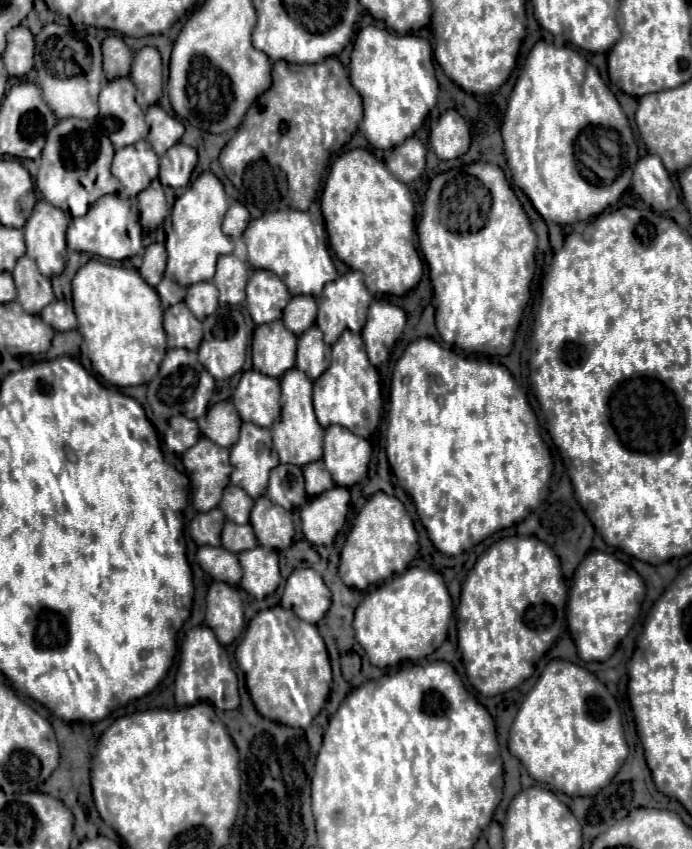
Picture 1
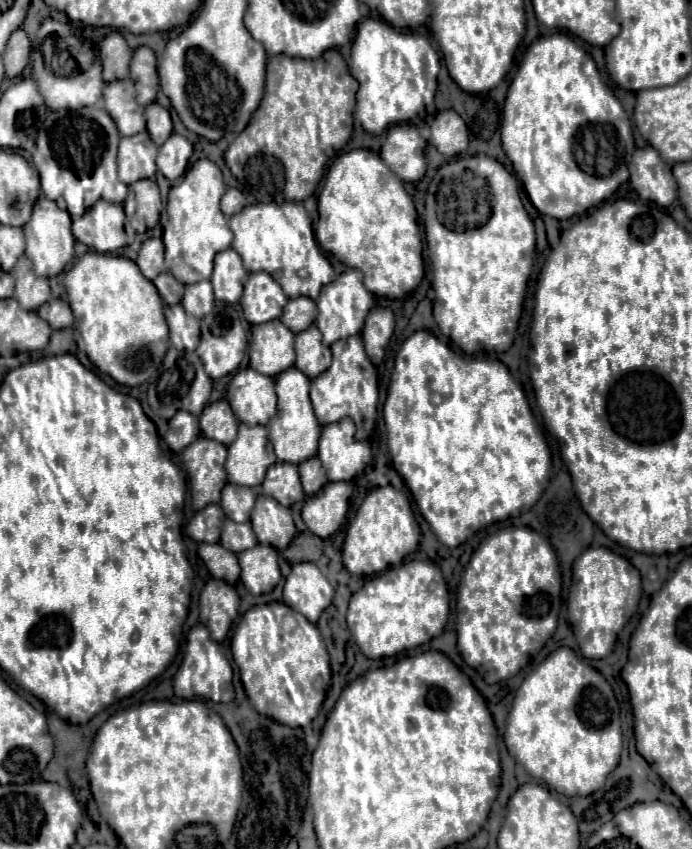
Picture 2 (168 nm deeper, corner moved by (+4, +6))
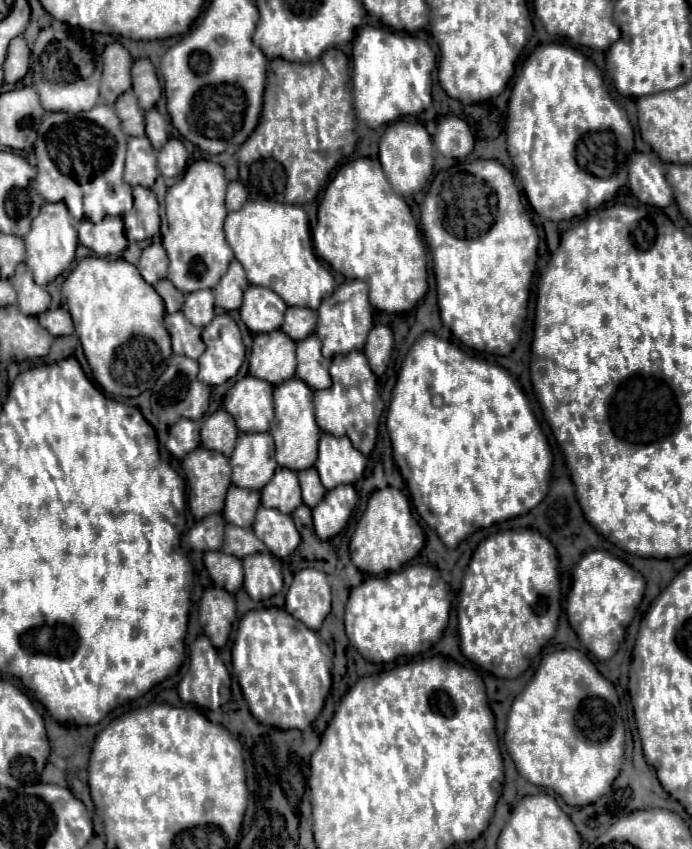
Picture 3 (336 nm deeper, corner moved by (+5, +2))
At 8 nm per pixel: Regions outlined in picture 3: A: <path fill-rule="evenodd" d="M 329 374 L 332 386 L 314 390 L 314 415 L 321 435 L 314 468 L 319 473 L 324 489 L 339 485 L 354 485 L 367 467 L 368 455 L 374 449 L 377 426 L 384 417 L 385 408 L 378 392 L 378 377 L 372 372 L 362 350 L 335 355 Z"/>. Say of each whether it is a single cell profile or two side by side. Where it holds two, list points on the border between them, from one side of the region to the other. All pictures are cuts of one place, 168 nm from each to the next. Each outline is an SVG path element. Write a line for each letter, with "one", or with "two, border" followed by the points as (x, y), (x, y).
A: two, border (321, 433), (327, 431), (335, 435), (345, 435), (366, 456)

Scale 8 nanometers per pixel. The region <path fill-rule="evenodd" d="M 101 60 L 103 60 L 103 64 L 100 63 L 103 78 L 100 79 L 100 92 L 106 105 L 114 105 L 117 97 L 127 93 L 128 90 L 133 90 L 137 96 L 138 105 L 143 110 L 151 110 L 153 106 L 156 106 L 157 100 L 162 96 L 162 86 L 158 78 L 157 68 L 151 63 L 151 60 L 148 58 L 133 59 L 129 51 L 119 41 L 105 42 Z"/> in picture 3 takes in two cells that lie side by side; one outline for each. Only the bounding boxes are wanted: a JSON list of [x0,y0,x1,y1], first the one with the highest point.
[[100,42,134,105],[131,58,162,110]]

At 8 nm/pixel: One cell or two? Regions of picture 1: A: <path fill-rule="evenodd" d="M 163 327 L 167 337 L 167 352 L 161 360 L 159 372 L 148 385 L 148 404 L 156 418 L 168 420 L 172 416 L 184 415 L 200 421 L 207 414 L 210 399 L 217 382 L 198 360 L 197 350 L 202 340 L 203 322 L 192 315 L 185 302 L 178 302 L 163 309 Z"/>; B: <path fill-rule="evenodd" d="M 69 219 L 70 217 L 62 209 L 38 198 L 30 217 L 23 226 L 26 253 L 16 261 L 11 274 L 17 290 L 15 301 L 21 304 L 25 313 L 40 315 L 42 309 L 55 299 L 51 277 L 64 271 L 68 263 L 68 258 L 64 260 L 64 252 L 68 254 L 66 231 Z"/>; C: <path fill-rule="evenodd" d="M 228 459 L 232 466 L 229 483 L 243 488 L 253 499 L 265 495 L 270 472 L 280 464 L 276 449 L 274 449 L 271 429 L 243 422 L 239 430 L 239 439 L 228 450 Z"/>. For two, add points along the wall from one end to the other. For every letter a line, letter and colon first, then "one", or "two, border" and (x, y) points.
A: two, border (167, 349), (183, 347), (196, 351)
B: two, border (24, 255), (30, 257), (35, 262), (37, 268), (50, 278)
C: one

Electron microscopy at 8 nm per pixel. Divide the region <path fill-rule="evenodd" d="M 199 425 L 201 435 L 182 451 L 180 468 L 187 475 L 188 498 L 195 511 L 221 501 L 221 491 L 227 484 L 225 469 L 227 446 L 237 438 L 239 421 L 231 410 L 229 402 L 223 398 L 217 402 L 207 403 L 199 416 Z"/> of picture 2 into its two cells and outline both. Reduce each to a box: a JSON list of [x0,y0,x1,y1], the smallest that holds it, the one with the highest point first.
[[199,398,239,446],[180,435,227,511]]

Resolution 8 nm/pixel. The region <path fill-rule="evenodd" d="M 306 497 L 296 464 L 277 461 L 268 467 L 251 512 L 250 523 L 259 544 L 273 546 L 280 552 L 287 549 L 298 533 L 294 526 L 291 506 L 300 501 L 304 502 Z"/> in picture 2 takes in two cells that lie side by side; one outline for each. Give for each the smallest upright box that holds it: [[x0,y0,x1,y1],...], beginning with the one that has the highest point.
[[259,461,307,509],[250,493,298,552]]

